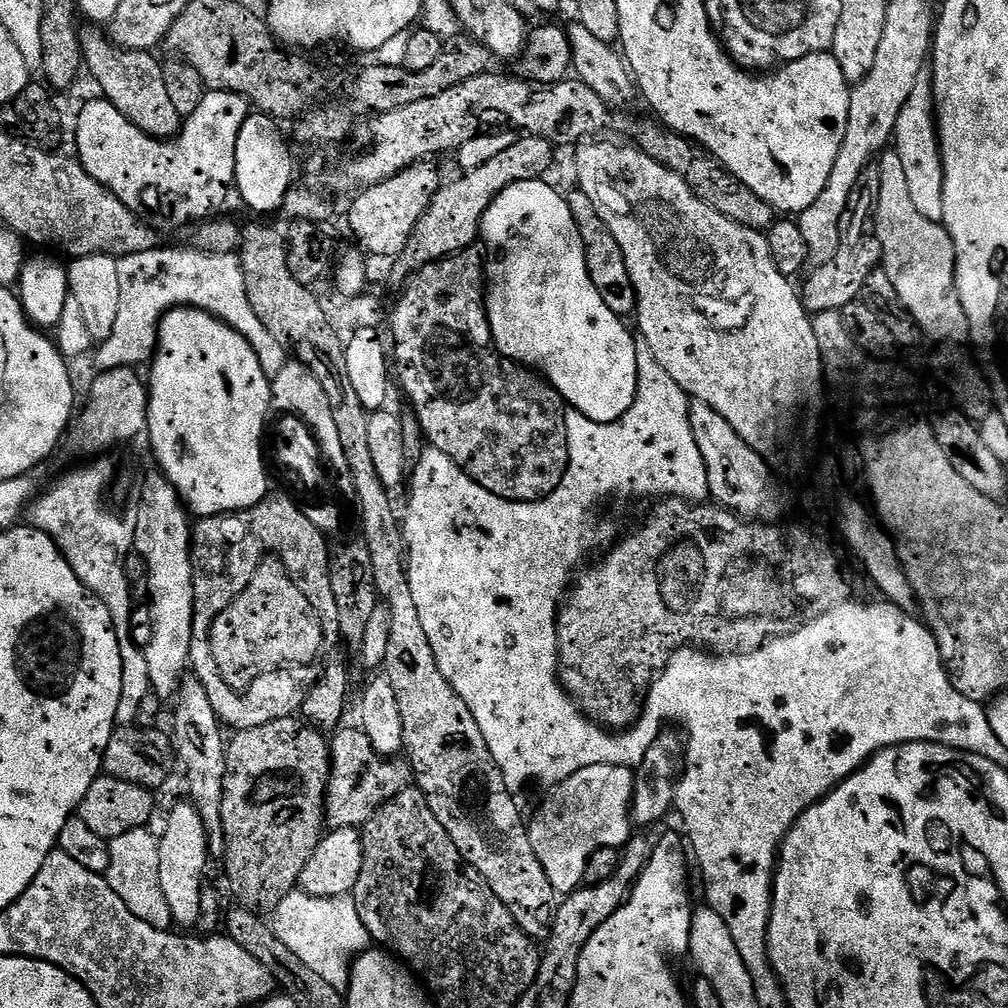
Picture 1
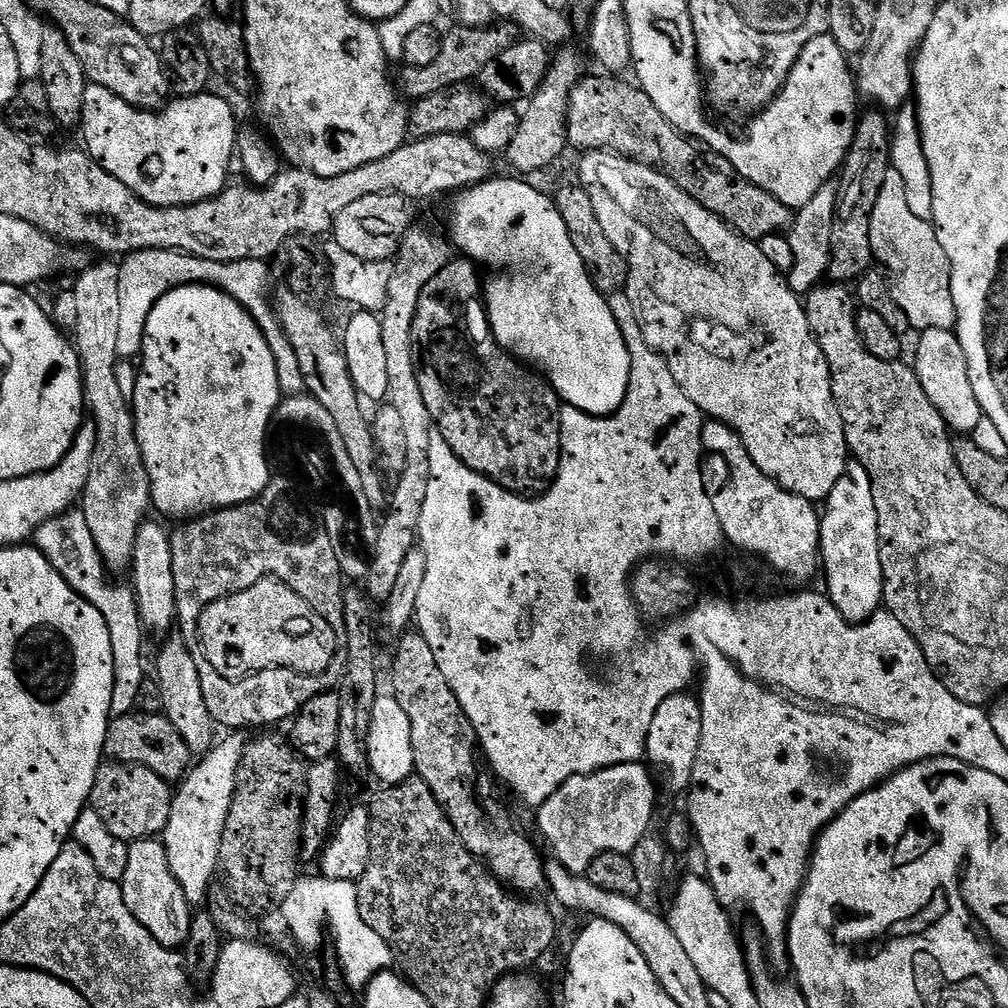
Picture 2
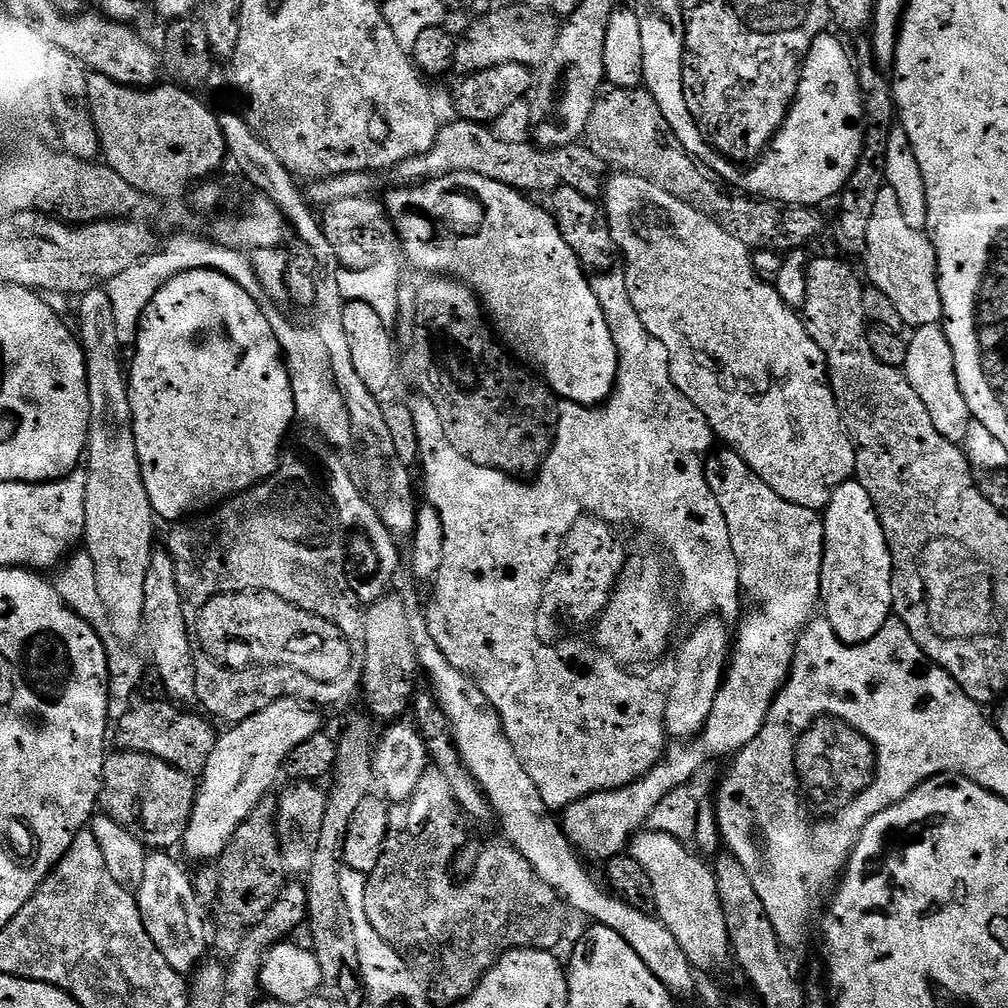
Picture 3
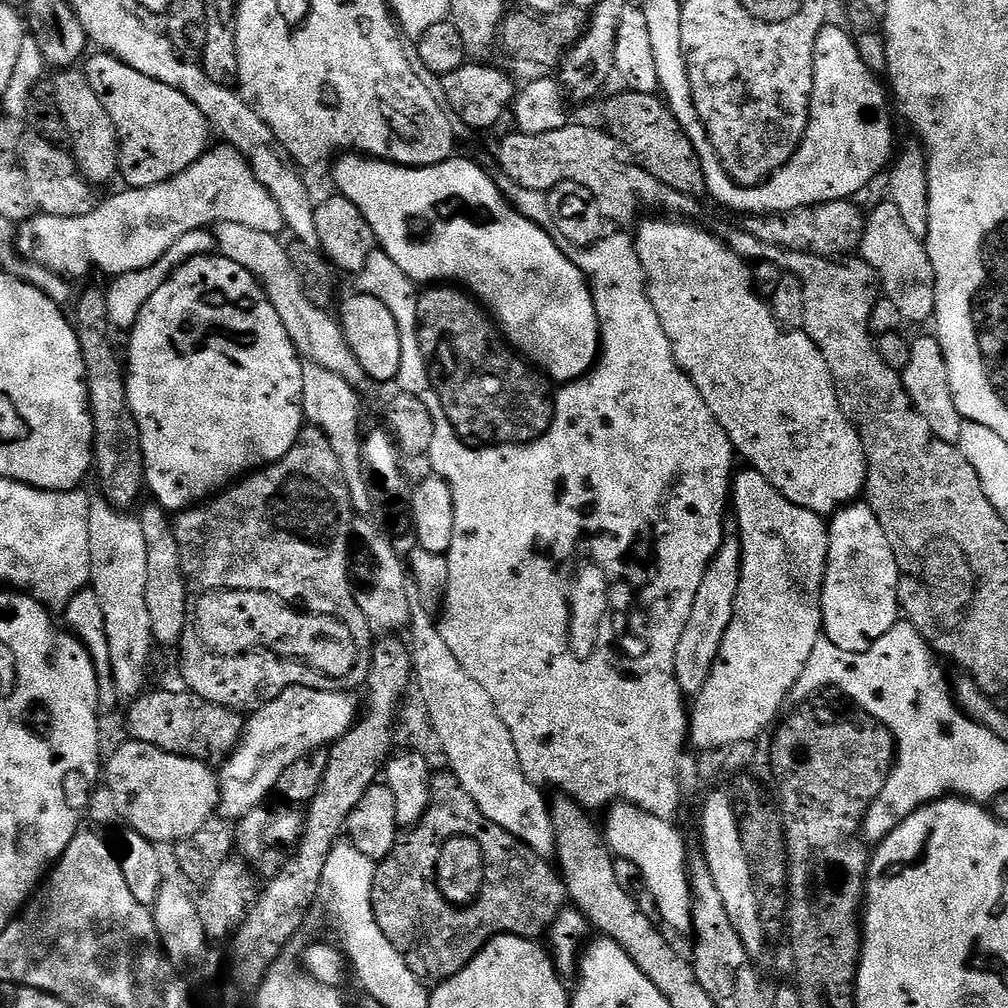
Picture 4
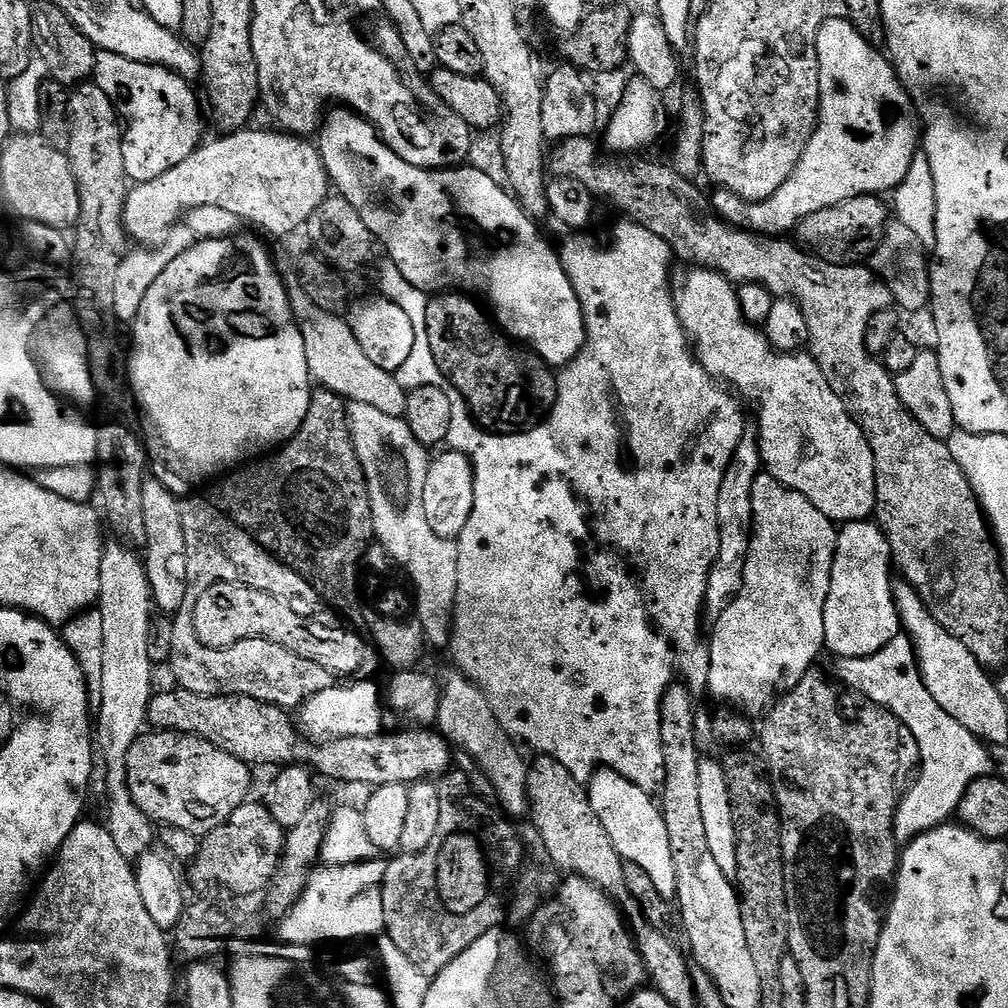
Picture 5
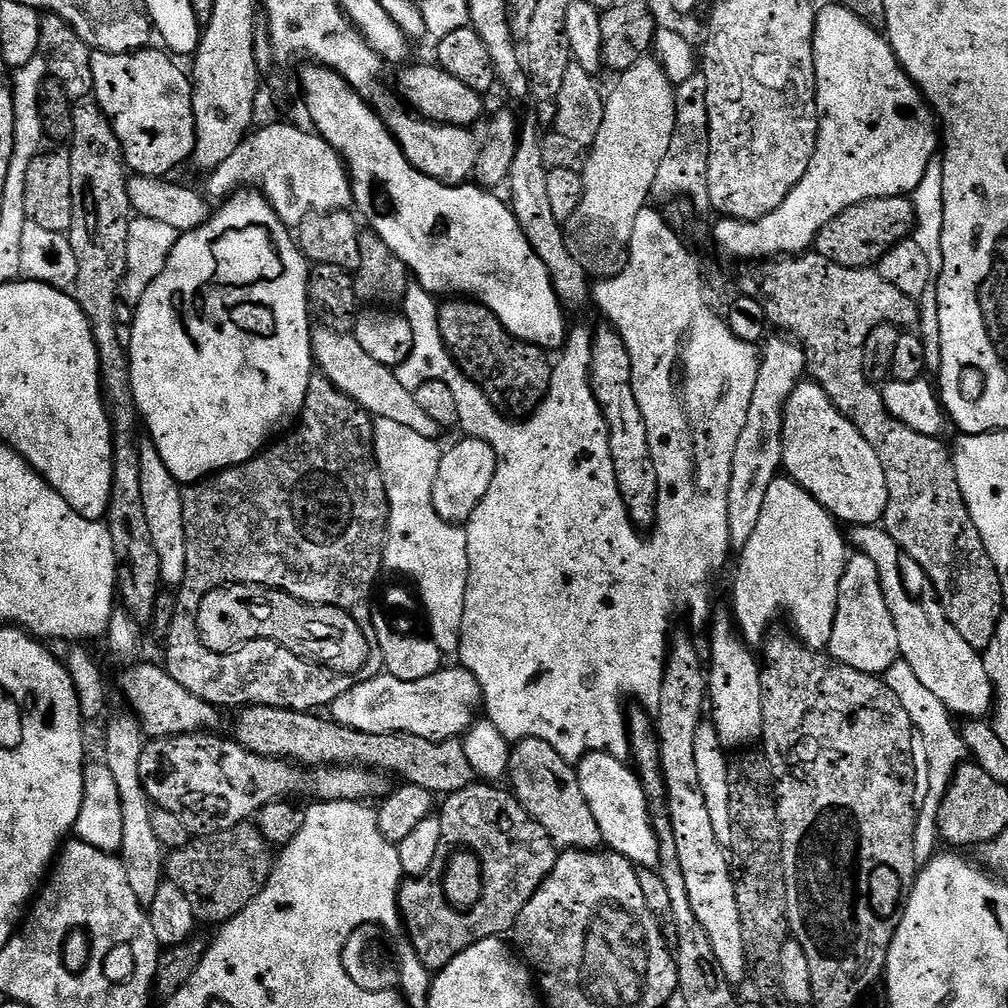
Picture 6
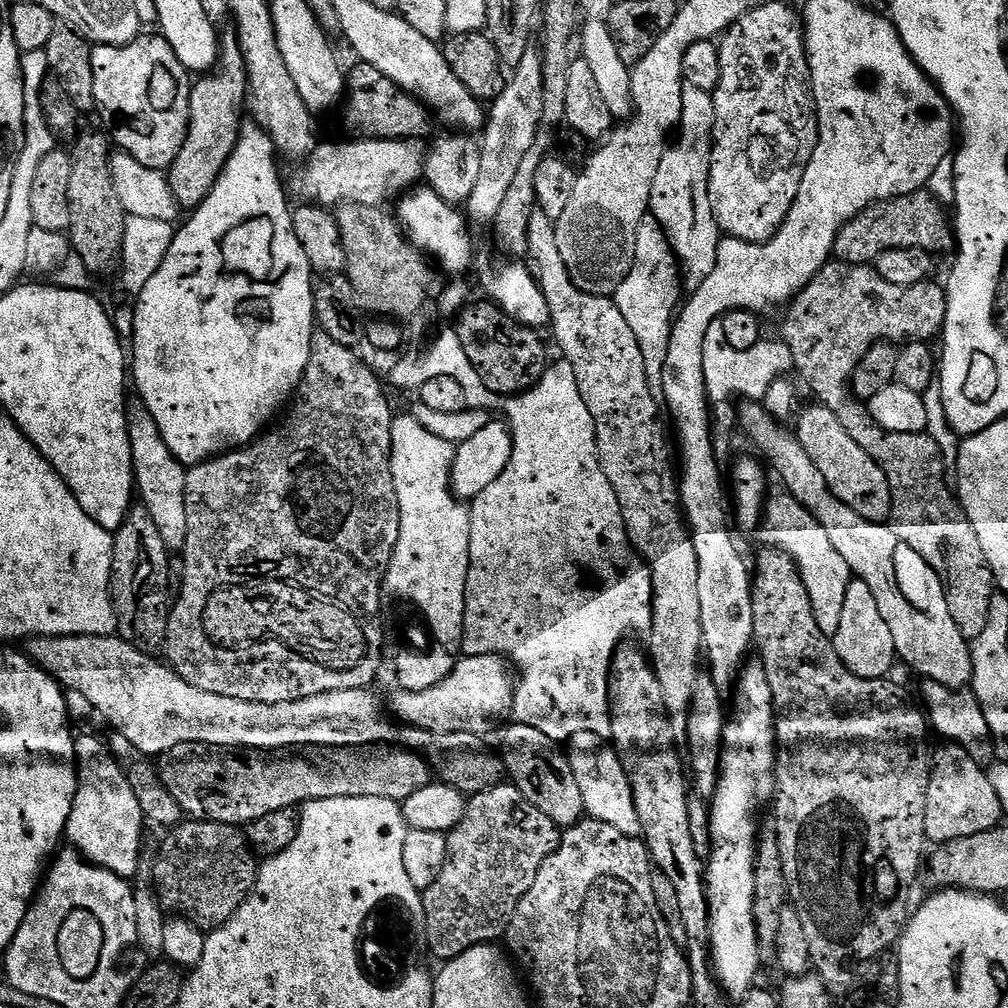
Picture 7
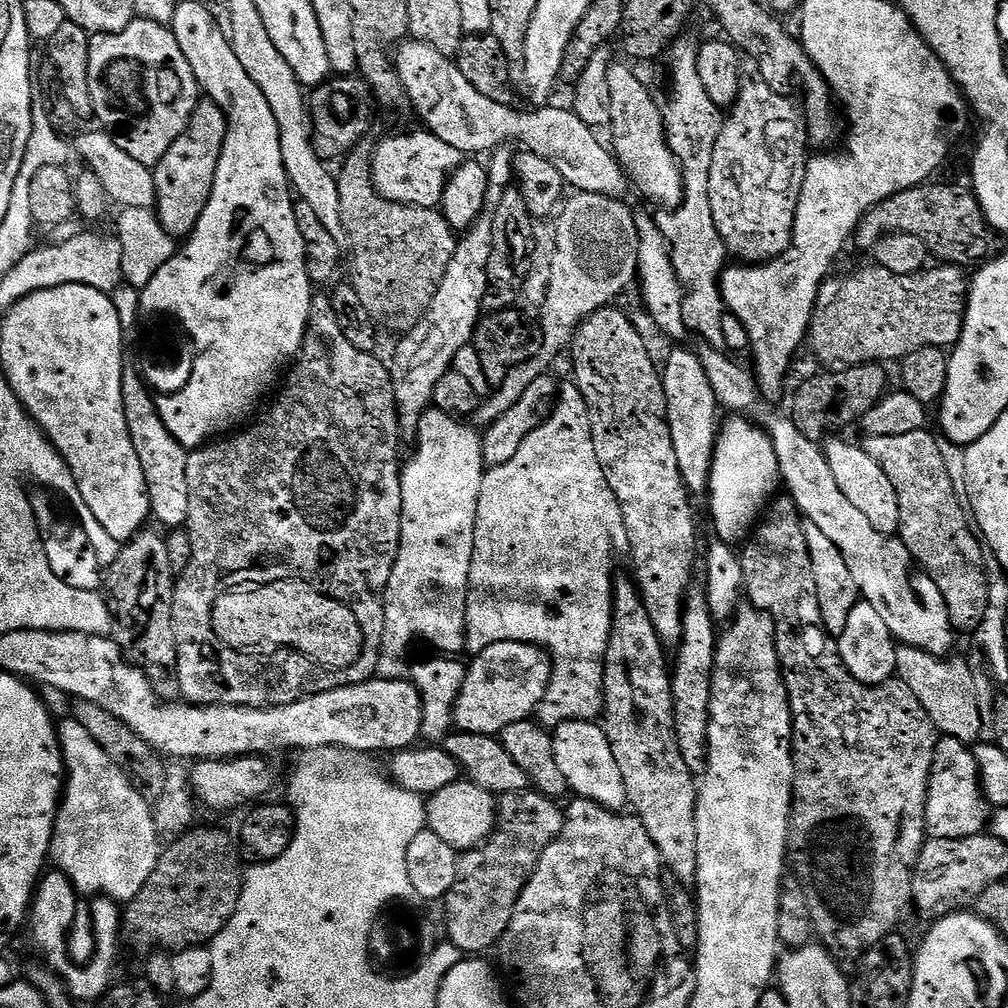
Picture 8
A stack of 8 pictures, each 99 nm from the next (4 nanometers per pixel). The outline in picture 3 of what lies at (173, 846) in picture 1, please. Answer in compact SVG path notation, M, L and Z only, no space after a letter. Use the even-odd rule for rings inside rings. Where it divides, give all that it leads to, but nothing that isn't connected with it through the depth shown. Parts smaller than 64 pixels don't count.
M296 699L278 700L240 724L231 725L228 733L217 739L199 777L194 810L184 831L182 849L190 859L219 861L238 826L271 793L268 791L275 786L276 775L282 772L289 754L306 738L322 731L318 713Z

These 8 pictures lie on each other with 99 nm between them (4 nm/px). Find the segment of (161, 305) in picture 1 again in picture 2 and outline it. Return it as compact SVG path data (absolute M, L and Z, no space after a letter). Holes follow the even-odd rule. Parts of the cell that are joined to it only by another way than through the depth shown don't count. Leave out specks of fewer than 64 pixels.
M142 250L141 252L134 252L123 257L124 264L119 265L120 277L118 278L118 298L120 300L120 316L118 318L118 354L121 358L136 358L139 357L142 351L144 342L144 327L146 326L146 318L150 318L150 310L158 302L158 298L162 298L171 288L180 288L183 284L210 284L213 288L222 289L226 295L234 297L241 306L254 318L254 322L262 330L262 334L266 338L266 342L270 346L270 354L274 354L274 362L278 366L278 382L280 383L281 393L298 396L305 391L304 379L302 378L302 370L298 366L298 358L294 354L294 346L290 342L290 338L282 330L280 320L276 317L276 309L274 307L273 297L270 295L270 288L268 292L268 267L269 265L262 260L243 260L242 262L210 262L206 258L198 258L197 256L187 256L185 252L171 252L170 250Z

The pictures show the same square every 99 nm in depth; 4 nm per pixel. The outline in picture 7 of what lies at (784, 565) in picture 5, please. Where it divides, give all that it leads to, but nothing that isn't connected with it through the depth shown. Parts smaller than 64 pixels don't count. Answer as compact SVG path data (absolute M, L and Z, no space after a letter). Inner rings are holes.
M781 494L781 496L767 497L762 509L762 523L758 529L761 545L770 548L780 548L792 557L796 563L796 569L800 571L800 578L806 588L806 594L810 598L810 606L822 634L833 638L838 632L841 623L842 606L845 605L847 588L854 579L850 566L834 545L826 530L793 496Z

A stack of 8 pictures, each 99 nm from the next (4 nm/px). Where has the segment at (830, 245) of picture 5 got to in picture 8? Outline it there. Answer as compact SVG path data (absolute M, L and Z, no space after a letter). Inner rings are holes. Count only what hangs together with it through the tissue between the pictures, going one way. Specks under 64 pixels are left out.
M925 182L918 188L902 190L882 203L874 205L869 212L861 216L854 244L865 250L876 247L878 241L892 232L910 234L928 247L937 261L953 266L975 265L989 255L988 235L990 229L975 192L956 184L936 184ZM988 252L988 253L987 253ZM985 255L985 256L984 256ZM984 256L984 257L983 257ZM976 260L976 261L975 261Z

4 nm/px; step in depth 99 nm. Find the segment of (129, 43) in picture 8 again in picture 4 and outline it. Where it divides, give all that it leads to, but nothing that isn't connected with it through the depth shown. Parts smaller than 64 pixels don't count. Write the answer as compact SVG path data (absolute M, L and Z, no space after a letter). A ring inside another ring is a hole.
M95 55L87 57L82 70L120 135L119 175L122 180L124 176L123 183L127 187L149 188L158 182L166 182L182 174L182 170L208 151L208 123L186 94L154 78L146 78L146 74L138 74L138 70L126 66L116 56Z

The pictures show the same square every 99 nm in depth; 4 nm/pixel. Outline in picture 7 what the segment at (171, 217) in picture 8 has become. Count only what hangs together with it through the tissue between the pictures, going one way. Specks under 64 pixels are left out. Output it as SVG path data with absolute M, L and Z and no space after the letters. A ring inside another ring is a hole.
M228 30L225 36L223 33L219 41L220 53L216 56L216 67L201 75L192 85L186 142L166 172L170 190L179 207L184 210L195 210L208 197L210 190L214 190L214 182L218 182L240 137L240 126L245 119L244 100L246 104L250 96L246 62L242 58L235 31Z

